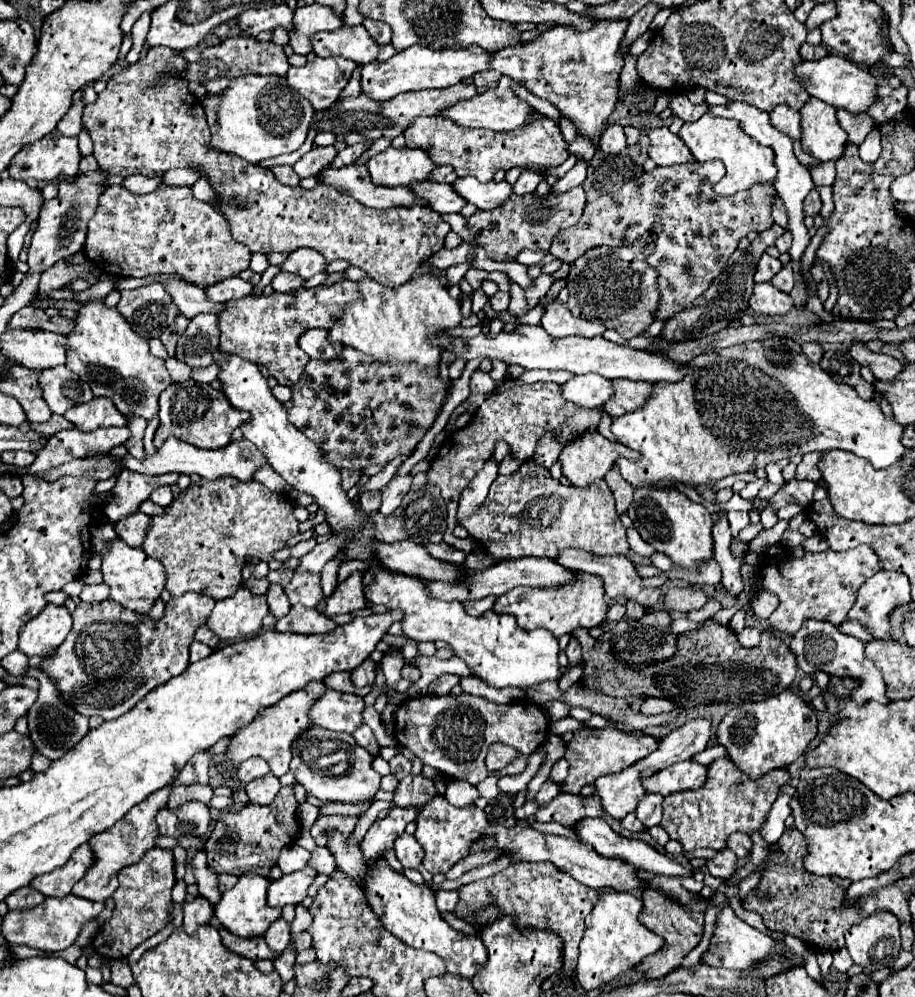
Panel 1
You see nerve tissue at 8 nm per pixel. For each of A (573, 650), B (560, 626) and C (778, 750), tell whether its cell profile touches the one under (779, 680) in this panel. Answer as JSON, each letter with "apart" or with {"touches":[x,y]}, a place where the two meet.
{"A":{"touches":[580,645]},"B":{"touches":[581,627]},"C":{"touches":[750,703]}}

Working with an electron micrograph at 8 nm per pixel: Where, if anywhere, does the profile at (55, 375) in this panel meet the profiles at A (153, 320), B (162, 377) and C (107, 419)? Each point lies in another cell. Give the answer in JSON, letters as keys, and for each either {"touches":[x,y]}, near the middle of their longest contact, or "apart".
{"A":"apart","B":{"touches":[81,379]},"C":{"touches":[79,404]}}

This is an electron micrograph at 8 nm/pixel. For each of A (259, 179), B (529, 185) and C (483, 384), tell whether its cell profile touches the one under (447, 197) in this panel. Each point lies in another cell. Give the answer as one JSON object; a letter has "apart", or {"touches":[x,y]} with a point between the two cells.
{"A":{"touches":[435,210]},"B":"apart","C":"apart"}

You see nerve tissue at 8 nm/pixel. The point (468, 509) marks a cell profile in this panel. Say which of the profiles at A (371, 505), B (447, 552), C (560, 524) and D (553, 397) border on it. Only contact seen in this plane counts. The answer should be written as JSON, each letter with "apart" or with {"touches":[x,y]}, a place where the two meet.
{"A":"apart","B":"apart","C":{"touches":[482,503]},"D":{"touches":[466,487]}}

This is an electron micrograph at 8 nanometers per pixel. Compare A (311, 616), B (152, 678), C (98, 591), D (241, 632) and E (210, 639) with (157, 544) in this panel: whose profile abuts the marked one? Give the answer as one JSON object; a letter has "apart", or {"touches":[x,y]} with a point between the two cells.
{"A":"apart","B":{"touches":[197,592]},"C":"apart","D":{"touches":[229,596]},"E":"apart"}

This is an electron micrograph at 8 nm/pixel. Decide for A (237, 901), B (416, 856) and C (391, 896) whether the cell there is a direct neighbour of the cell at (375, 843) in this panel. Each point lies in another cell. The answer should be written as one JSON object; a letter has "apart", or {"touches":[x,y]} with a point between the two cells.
{"A":"apart","B":{"touches":[397,838]},"C":{"touches":[365,858]}}

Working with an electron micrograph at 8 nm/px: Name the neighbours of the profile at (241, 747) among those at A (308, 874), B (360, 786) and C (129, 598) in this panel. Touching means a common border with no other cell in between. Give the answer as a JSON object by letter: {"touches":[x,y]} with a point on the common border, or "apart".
{"A":"apart","B":{"touches":[293,744]},"C":"apart"}

